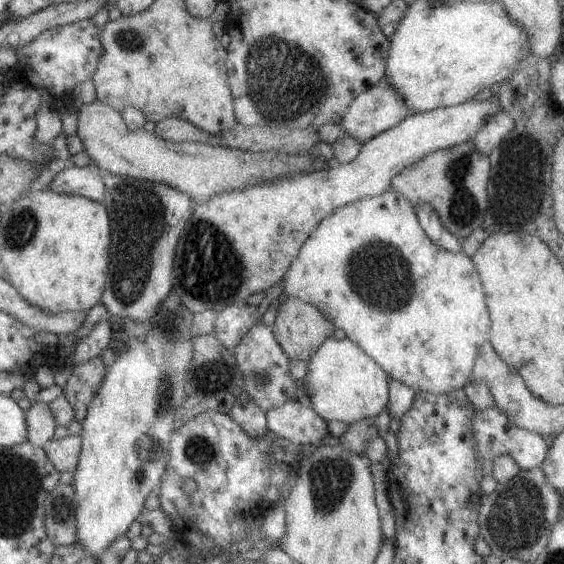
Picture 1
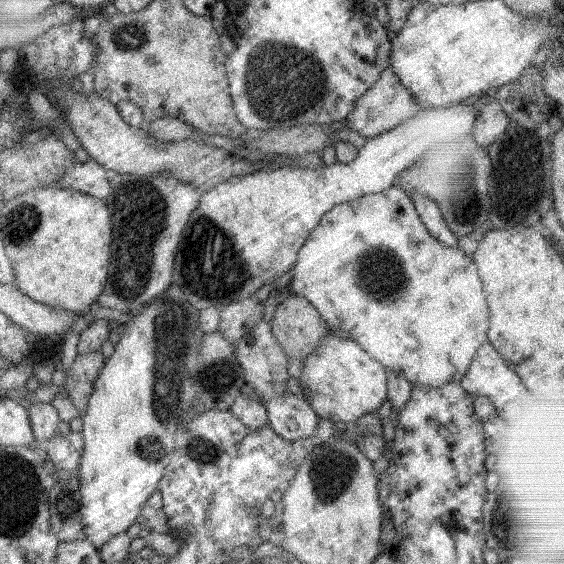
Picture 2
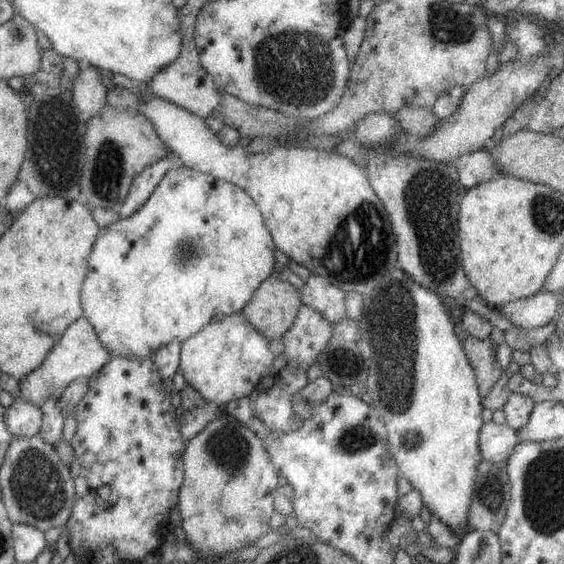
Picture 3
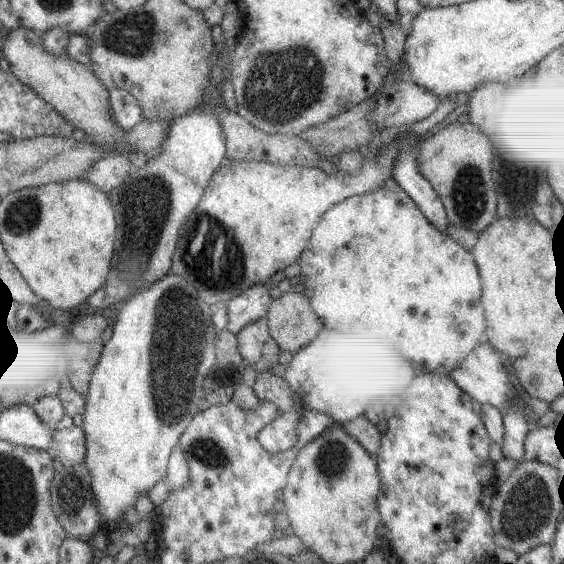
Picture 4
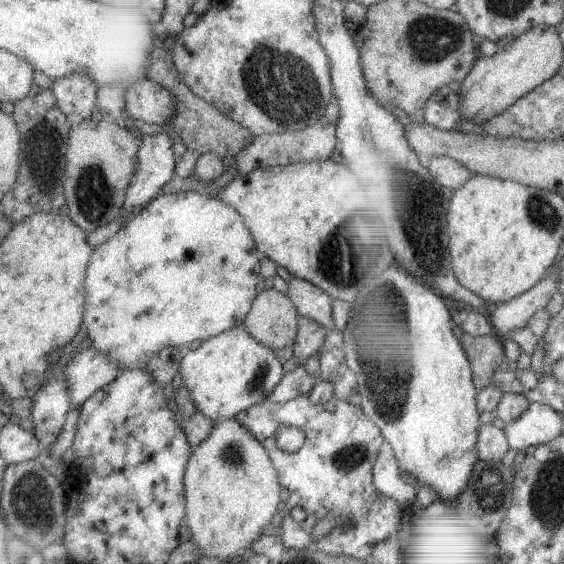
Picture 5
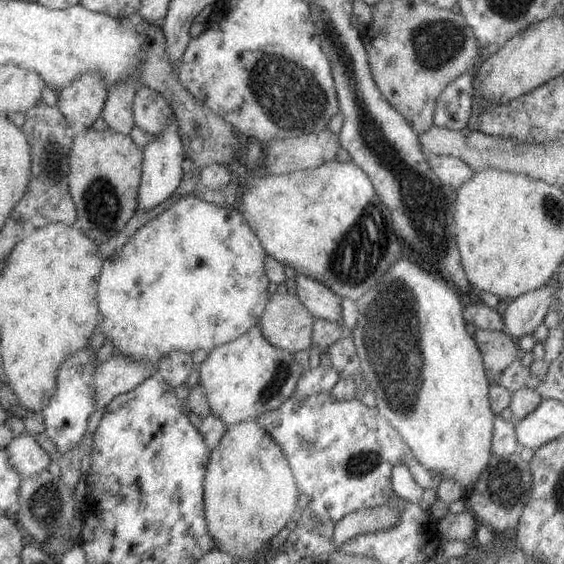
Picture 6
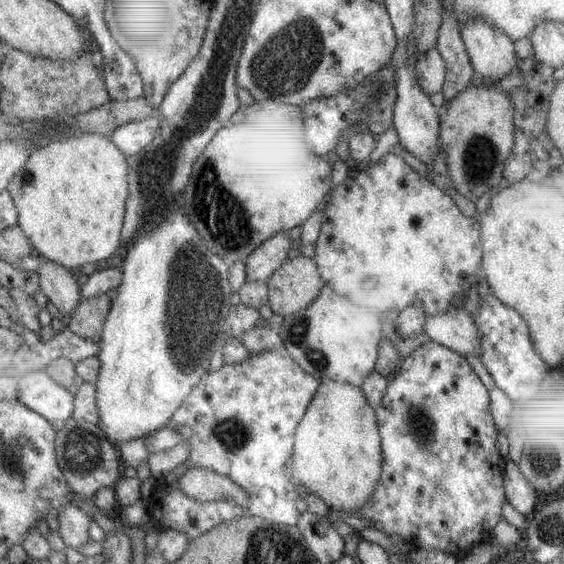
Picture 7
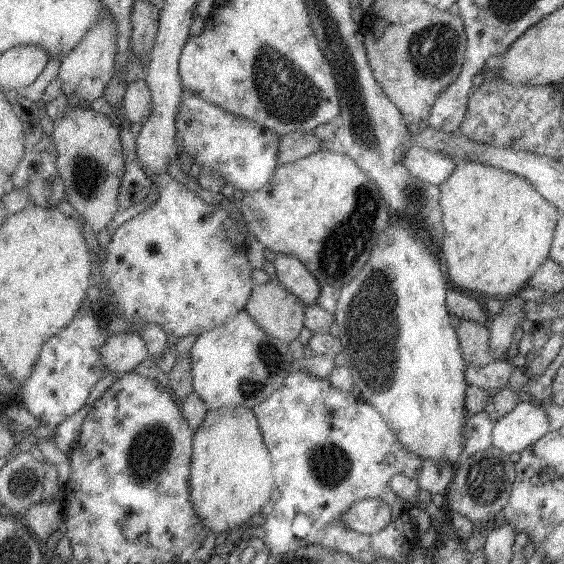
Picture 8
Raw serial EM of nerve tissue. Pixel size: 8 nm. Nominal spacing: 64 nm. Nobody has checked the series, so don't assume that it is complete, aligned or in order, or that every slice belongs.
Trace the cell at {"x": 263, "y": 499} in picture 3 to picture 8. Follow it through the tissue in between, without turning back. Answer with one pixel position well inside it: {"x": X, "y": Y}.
{"x": 231, "y": 476}

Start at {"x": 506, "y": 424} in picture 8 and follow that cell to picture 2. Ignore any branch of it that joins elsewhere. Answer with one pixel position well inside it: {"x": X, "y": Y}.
{"x": 6, "y": 424}

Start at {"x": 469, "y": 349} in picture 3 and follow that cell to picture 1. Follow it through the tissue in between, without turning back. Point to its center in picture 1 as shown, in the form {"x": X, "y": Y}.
{"x": 85, "y": 381}

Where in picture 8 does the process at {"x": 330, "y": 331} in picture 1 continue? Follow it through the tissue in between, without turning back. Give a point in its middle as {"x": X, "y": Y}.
{"x": 281, "y": 315}

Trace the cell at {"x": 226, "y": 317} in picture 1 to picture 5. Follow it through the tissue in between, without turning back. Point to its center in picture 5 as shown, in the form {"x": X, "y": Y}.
{"x": 309, "y": 301}

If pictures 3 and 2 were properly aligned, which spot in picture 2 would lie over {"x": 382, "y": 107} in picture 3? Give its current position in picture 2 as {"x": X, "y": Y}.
{"x": 194, "y": 119}

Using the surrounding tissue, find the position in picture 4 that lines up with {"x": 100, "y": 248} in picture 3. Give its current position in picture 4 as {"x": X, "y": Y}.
{"x": 470, "y": 272}

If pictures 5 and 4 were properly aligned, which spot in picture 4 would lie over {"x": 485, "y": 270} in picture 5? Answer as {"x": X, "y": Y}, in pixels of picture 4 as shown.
{"x": 78, "y": 270}

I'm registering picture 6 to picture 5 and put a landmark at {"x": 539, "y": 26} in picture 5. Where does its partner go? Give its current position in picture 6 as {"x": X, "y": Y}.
{"x": 542, "y": 23}

